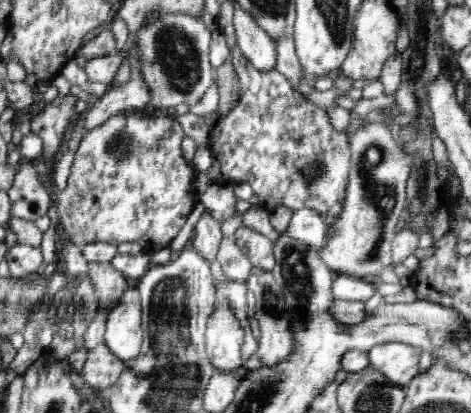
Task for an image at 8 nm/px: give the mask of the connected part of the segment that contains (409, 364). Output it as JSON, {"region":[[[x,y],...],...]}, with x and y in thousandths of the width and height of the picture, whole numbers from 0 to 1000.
{"region":[[[815,828],[815,833],[803,833],[781,847],[779,862],[788,889],[811,903],[828,927],[837,927],[849,937],[862,937],[866,925],[892,903],[890,872],[894,850],[894,845],[854,828]]]}

